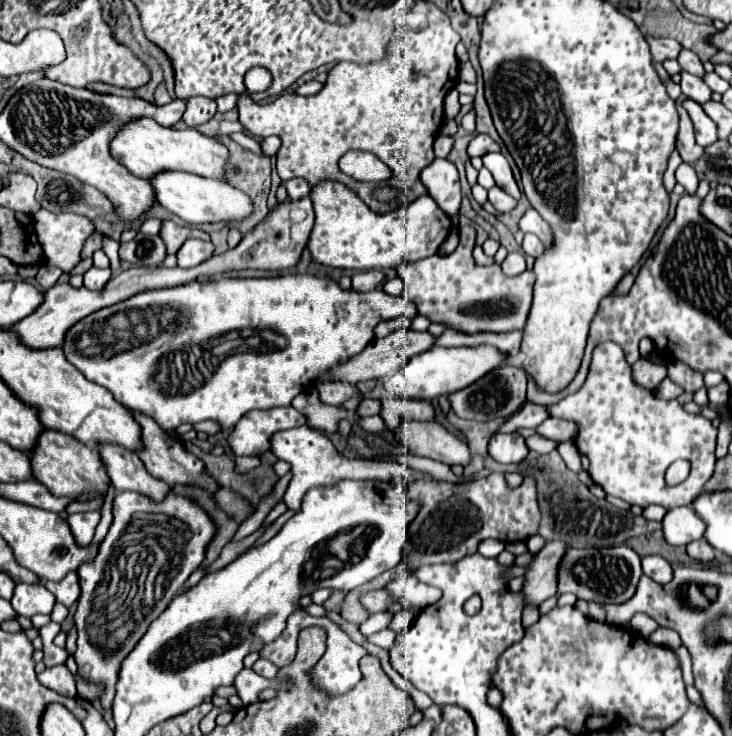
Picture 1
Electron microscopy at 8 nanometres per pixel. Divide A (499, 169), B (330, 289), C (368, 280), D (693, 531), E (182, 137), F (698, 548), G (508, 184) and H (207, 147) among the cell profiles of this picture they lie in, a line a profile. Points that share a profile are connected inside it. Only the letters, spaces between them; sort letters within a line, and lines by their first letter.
A G
B
C
D
E H
F

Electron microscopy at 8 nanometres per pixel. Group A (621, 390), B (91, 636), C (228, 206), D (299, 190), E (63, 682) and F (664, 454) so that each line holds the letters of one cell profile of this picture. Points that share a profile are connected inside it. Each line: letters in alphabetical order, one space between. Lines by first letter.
A F
B
C
D
E

